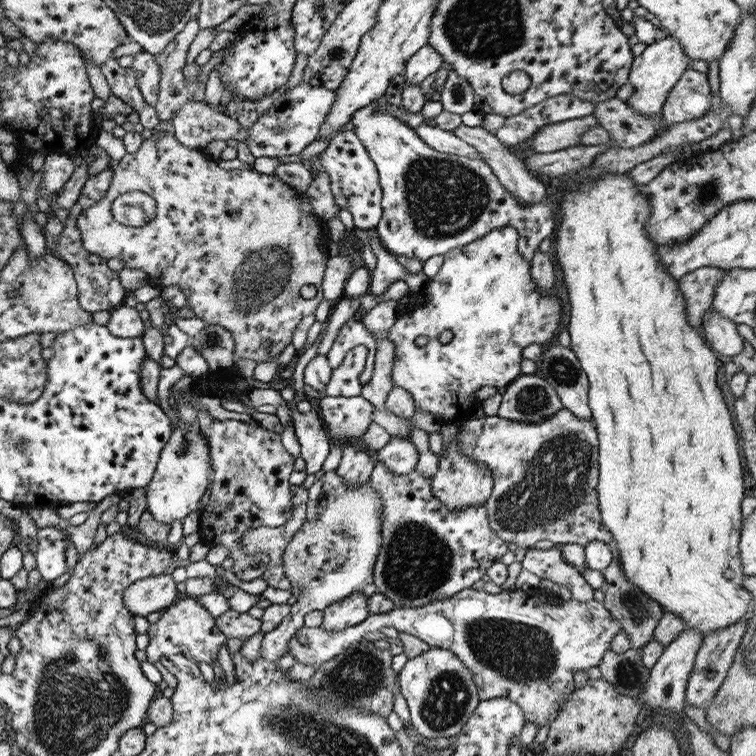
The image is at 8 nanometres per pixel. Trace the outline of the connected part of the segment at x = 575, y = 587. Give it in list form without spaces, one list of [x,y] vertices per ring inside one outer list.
[[[540,547],[532,548],[522,558],[523,568],[539,576],[539,578],[552,580],[556,584],[568,587],[572,592],[571,599],[589,601],[593,599],[594,588],[572,565],[562,560],[561,551],[558,548],[550,550]]]

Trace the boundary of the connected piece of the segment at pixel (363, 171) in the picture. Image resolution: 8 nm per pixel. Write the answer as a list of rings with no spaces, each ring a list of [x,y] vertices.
[[[355,131],[336,132],[331,137],[328,147],[318,156],[329,174],[335,205],[340,210],[346,209],[352,214],[355,228],[362,230],[375,228],[382,216],[383,190],[379,183],[379,172],[375,162],[370,158]]]

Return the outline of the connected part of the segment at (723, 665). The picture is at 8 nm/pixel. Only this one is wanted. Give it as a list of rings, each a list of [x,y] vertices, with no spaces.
[[[742,617],[738,622],[723,629],[716,629],[703,638],[702,646],[698,649],[692,672],[690,673],[690,677],[688,677],[685,694],[686,705],[692,704],[701,708],[706,700],[710,700],[710,698],[715,696],[720,685],[726,679],[726,674],[730,670],[735,654],[737,653],[738,647],[740,647],[742,637],[746,631],[747,619],[746,617]]]

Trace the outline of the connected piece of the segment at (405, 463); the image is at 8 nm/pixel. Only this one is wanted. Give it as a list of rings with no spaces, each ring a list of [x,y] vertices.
[[[391,438],[380,451],[374,453],[375,464],[382,462],[390,472],[398,476],[406,476],[418,465],[418,450],[408,440]]]

